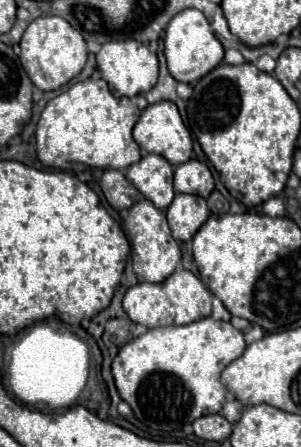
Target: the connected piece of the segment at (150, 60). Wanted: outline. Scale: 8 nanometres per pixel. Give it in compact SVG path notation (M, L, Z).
M126 39L126 41L108 41L102 45L100 53L96 55L98 69L102 73L102 79L108 81L110 89L118 91L124 97L136 97L140 93L148 93L158 79L158 57L148 49L148 45Z

